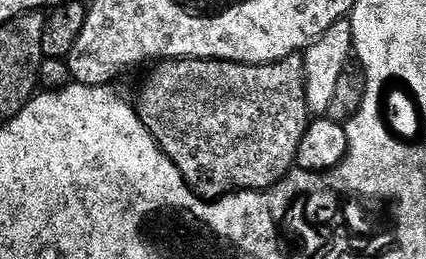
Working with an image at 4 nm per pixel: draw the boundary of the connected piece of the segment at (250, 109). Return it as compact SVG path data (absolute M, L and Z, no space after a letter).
M299 55L276 63L168 59L156 62L151 69L151 76L139 91L139 116L175 163L199 178L198 194L222 197L237 191L265 191L291 174L301 141L313 119L307 104L307 64Z

